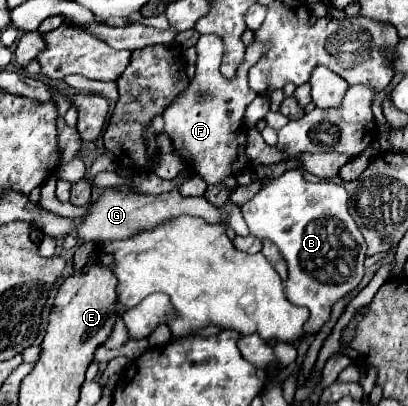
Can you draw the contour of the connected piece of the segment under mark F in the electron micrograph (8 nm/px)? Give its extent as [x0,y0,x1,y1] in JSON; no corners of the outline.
[164,36,266,184]

